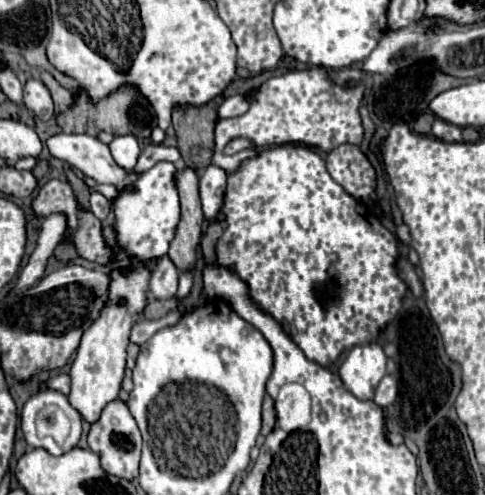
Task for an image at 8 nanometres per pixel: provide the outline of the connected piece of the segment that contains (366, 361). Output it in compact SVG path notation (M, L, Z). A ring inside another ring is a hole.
M368 343L350 349L338 375L354 397L360 401L372 399L380 379L386 375L386 355L382 347L378 343Z

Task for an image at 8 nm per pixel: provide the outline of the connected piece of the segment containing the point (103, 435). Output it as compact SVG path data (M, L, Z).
M114 399L114 403L108 403L102 409L102 415L98 417L98 423L90 425L88 431L88 447L100 455L102 469L110 475L122 477L122 479L136 479L138 477L138 465L140 465L140 449L142 449L142 435L138 431L138 425L134 417L128 411L128 405L122 399Z

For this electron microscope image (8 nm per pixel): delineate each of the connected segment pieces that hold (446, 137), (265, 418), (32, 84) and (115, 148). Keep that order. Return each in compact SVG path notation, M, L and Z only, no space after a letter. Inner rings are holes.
M436 119L436 121L434 121L432 133L434 133L438 139L442 139L442 141L460 141L460 139L462 139L460 129L458 129L456 125L452 125L452 123L442 121L442 119Z
M270 395L264 397L264 405L262 405L262 435L268 435L276 425L276 411L274 411L274 401L270 399Z
M28 79L24 85L24 105L42 121L48 121L54 117L54 105L50 91L46 85L38 79Z
M122 135L122 137L114 137L112 143L110 143L110 153L114 157L114 161L130 171L136 161L138 161L138 155L140 155L140 147L138 147L138 141L134 135Z

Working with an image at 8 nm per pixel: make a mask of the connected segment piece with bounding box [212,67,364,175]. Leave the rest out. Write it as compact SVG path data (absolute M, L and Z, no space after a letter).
M302 69L302 71L290 71L282 77L272 77L266 83L262 83L252 95L250 95L250 109L242 117L232 119L220 119L216 123L216 151L212 163L224 169L228 175L234 173L240 167L240 161L246 159L244 153L238 153L234 157L226 157L222 153L226 141L234 137L248 137L256 145L306 145L314 147L318 151L330 153L334 147L342 143L358 145L364 137L364 129L360 123L358 107L362 101L364 87L348 87L336 85L328 79L326 69Z

